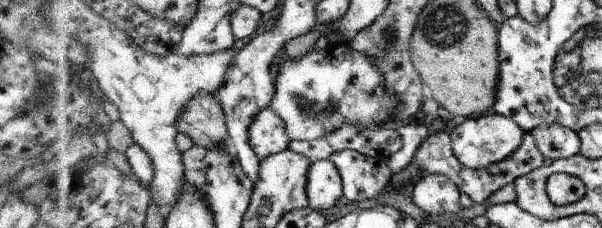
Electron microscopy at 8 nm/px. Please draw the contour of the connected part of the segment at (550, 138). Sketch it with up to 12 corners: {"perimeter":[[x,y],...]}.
{"perimeter":[[553,123],[529,132],[546,159],[581,153],[576,131]]}

